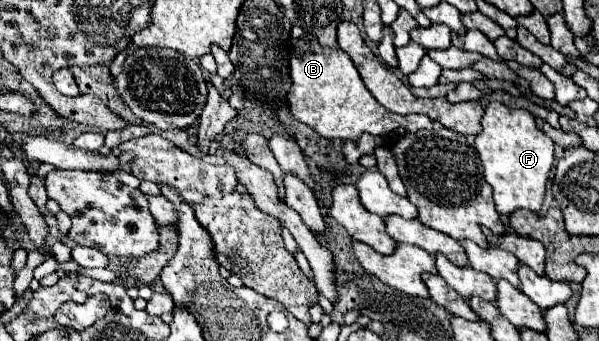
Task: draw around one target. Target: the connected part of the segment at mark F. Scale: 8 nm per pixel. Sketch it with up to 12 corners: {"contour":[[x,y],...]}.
{"contour":[[489,103],[475,137],[497,211],[539,211],[553,141]]}

